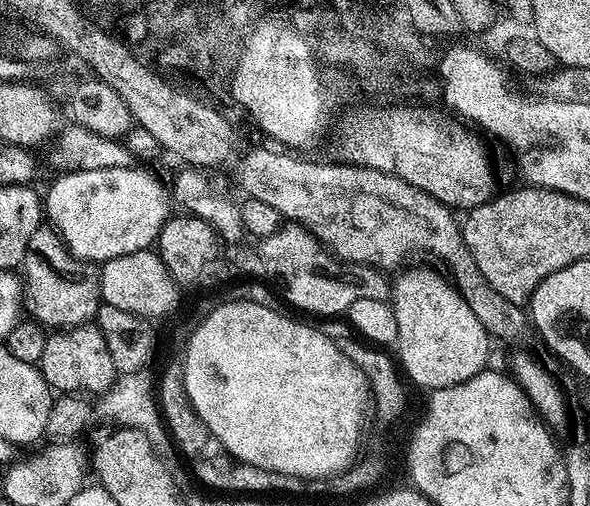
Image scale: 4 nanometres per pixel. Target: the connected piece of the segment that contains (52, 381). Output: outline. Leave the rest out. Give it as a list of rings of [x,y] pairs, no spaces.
[[[94,322],[48,334],[45,353],[41,353],[41,361],[37,366],[45,381],[59,393],[102,393],[109,389],[117,376],[113,357],[109,357],[109,349],[105,345],[105,337]]]

